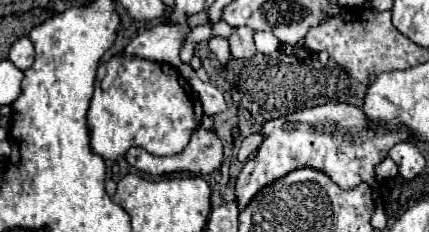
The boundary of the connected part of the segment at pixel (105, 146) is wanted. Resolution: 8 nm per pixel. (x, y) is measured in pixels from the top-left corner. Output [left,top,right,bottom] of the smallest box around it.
[89,55,203,159]

